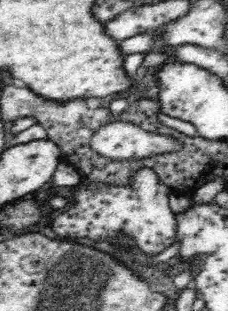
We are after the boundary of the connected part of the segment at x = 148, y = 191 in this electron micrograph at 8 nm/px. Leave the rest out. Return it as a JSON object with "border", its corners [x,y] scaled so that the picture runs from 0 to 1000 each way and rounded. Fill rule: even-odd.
{"border":[[[654,540],[610,543],[575,601],[491,598],[478,588],[351,588],[316,614],[303,650],[316,666],[246,695],[224,720],[246,759],[298,765],[373,765],[404,775],[522,768],[561,778],[561,762],[596,775],[596,794],[645,820],[719,807],[781,768],[785,711],[776,685],[746,666],[746,624],[728,595],[702,592],[693,563]],[[544,749],[561,762],[518,762]]]}

